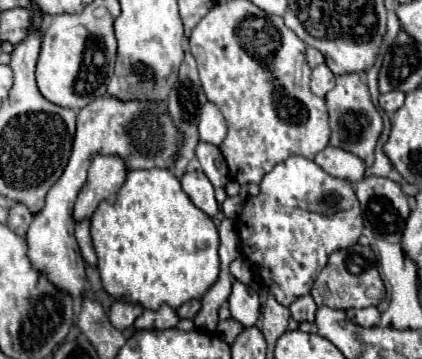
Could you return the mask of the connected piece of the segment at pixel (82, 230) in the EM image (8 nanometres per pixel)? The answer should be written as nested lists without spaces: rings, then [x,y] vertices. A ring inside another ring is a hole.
[[[88,218],[76,222],[76,240],[78,240],[80,254],[84,256],[84,260],[86,260],[90,266],[96,266],[96,254],[94,254],[92,240],[90,240],[90,222],[88,222]]]

